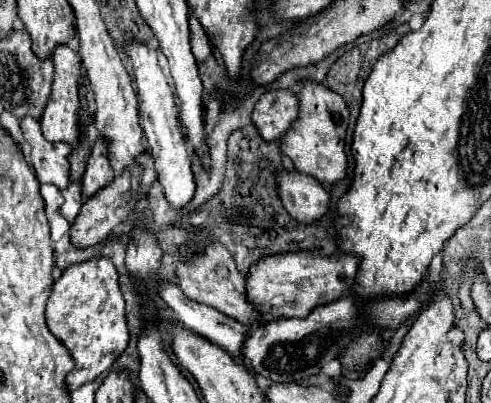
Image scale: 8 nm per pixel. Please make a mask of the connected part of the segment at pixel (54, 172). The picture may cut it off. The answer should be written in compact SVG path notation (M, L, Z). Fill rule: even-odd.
M23 117L19 125L25 141L31 145L31 165L35 169L39 183L53 183L59 189L67 187L69 185L67 157L73 147L67 143L51 143L43 139L39 123L33 117Z

